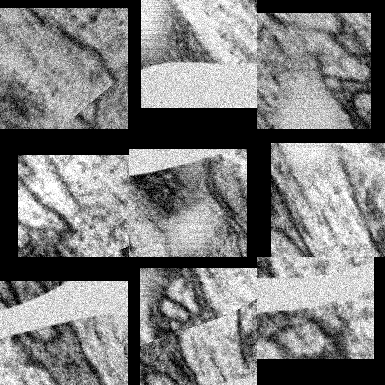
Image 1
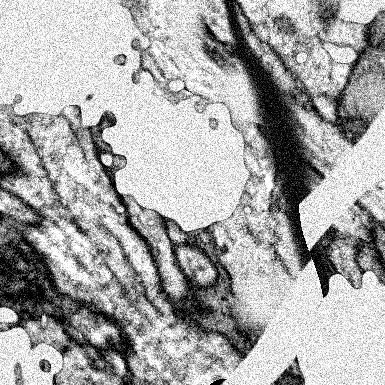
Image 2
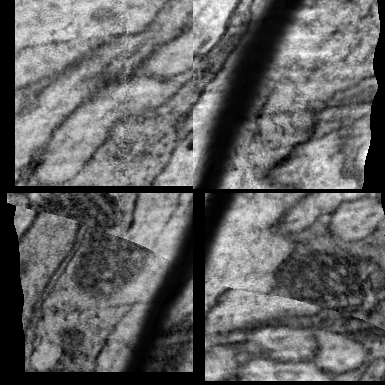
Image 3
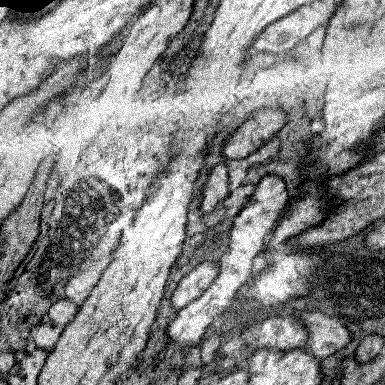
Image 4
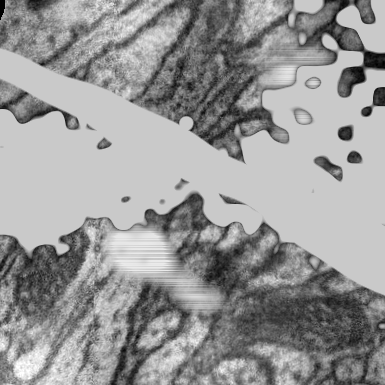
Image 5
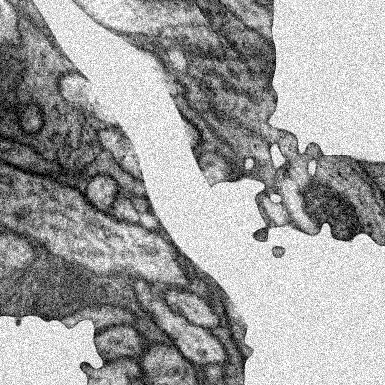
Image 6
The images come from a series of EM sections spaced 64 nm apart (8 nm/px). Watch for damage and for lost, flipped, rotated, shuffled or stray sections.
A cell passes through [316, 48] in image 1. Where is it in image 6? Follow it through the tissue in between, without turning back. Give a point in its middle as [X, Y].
[90, 98]

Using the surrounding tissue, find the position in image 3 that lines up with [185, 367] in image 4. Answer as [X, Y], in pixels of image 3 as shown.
[165, 365]

